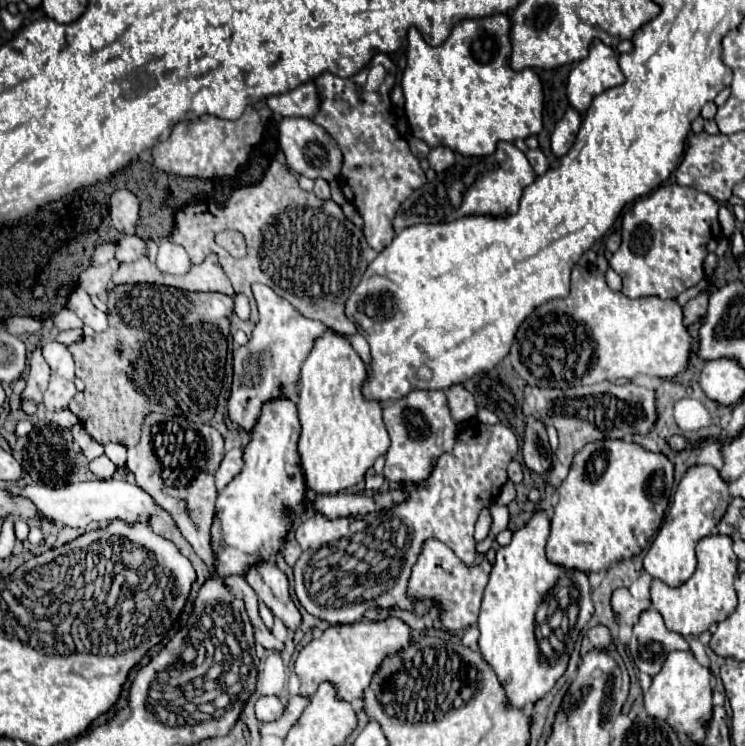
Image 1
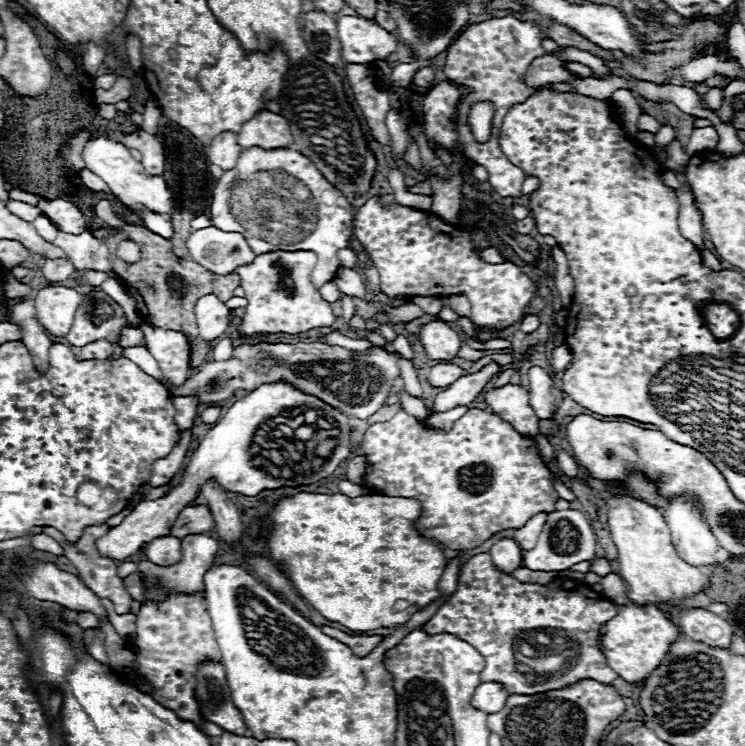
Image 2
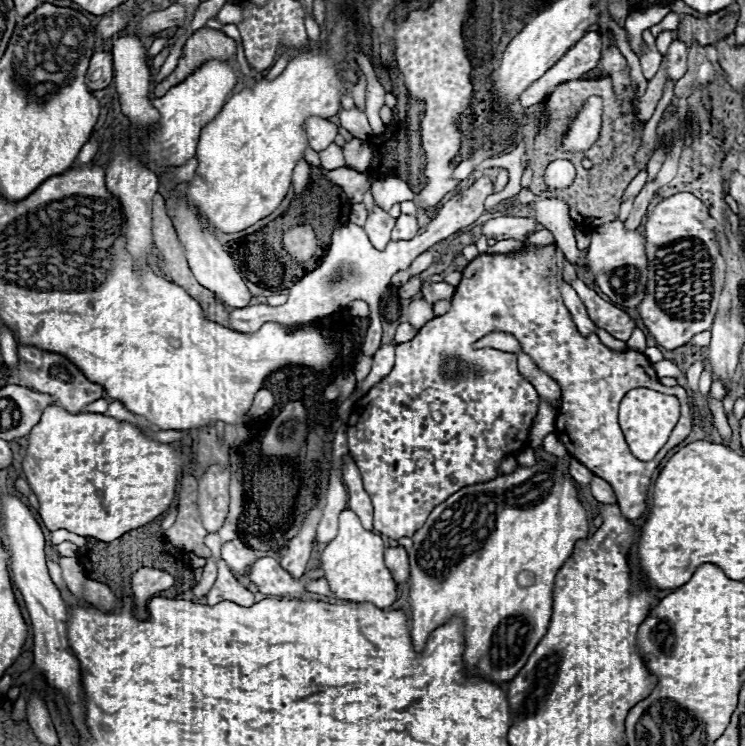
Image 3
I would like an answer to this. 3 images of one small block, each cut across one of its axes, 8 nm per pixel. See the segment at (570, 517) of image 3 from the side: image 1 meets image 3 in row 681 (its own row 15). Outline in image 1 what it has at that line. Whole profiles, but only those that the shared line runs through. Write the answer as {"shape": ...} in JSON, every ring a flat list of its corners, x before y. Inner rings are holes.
{"shape":[[492,14,484,18,466,18,458,22,440,46,424,42,422,34,412,26,408,30,408,64,402,76,402,90,406,98,406,116,410,130,416,138,424,140,430,148,444,144,462,156,486,156,496,150,500,140,514,142,528,138,542,130,544,94,542,82,532,68,514,72,510,68,512,52,512,18,508,14]]}

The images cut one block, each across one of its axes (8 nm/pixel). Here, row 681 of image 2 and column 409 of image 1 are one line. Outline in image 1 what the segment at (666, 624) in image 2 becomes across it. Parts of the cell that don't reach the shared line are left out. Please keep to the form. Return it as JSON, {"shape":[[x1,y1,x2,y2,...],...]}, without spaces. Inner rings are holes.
{"shape":[[396,616,374,622,360,620,344,626,328,626,324,634,302,648,296,658,294,670,302,682,300,694,312,696,316,688,328,680,336,684,338,698,354,702,356,698,362,698,362,692,370,686,370,680,374,678,374,672,378,672,382,660,386,656,394,656,394,652,400,652,402,648,408,648,408,642,412,642,412,630]]}

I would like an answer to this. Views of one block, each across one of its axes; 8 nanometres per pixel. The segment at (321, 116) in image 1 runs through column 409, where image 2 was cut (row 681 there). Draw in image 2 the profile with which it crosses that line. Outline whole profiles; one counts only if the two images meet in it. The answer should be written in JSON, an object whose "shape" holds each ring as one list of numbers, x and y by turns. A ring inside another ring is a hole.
{"shape":[[170,594,166,600,148,600,136,614,136,638,130,646,136,658,136,670,148,680,152,692,148,692,158,704,176,712,180,720,192,722,198,728,204,718,194,698,198,664,204,660,220,662,218,642,206,612,204,598,196,594]]}

